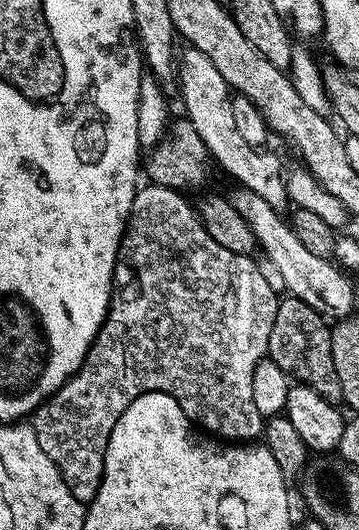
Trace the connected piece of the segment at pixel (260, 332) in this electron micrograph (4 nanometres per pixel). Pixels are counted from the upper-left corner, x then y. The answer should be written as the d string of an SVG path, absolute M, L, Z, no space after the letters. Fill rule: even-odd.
M145 184L138 189L131 204L125 235L121 241L121 251L117 254L117 263L113 273L113 298L109 302L109 315L105 317L101 331L97 333L93 347L89 349L81 367L46 402L41 403L40 408L34 410L31 415L31 425L39 440L39 448L43 448L43 452L47 452L47 456L51 456L55 468L59 468L61 479L65 481L67 488L71 488L71 496L75 496L75 500L79 500L83 504L93 502L95 492L99 492L99 484L103 480L107 440L111 440L111 428L115 428L119 416L129 407L131 400L135 400L147 392L155 392L156 390L171 392L173 399L189 417L190 423L196 424L202 431L216 436L218 439L257 440L263 434L263 419L259 408L255 408L255 396L251 393L251 380L255 368L269 352L271 324L275 324L279 294L273 291L272 284L265 279L264 272L252 262L254 259L250 255L227 252L227 248L215 244L215 240L211 240L211 236L207 236L207 228L203 228L203 224L197 219L194 205L191 202L188 203L185 197L184 193L172 190L170 186Z

